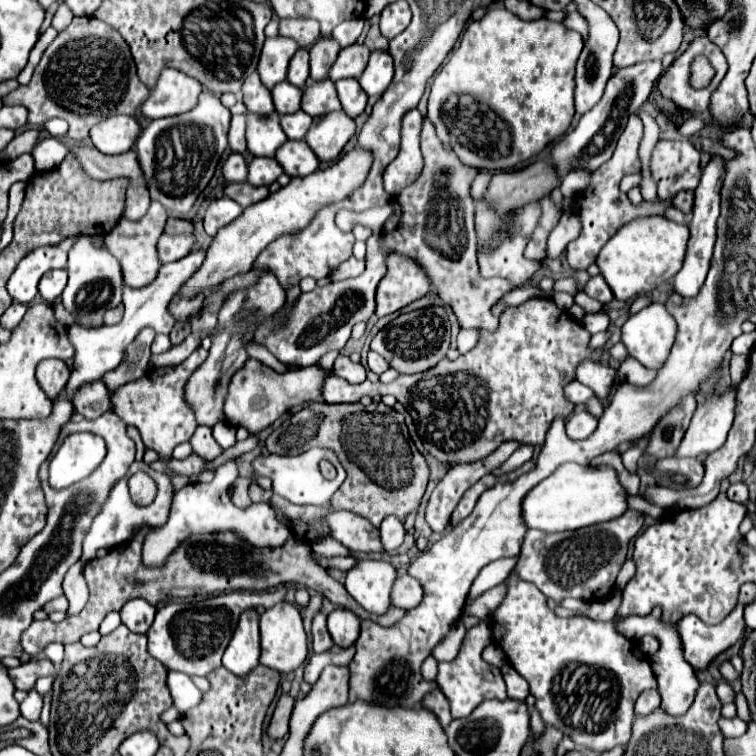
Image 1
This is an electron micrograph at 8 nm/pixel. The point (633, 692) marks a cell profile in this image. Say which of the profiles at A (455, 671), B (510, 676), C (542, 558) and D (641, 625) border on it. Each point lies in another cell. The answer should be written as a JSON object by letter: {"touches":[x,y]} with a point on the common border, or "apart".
{"A":{"touches":[491,631]},"B":{"touches":[520,675]},"C":{"touches":[530,583]},"D":{"touches":[623,634]}}

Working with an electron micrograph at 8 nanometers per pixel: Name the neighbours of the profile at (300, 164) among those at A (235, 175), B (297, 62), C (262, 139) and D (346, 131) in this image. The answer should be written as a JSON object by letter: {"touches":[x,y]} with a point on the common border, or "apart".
{"A":"apart","B":"apart","C":{"touches":[280,147]},"D":{"touches":[311,150]}}

